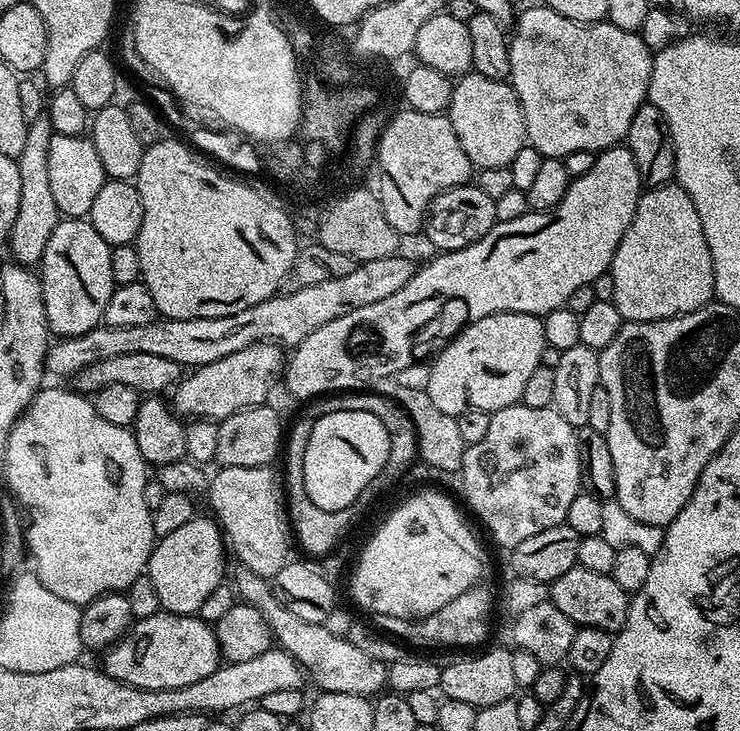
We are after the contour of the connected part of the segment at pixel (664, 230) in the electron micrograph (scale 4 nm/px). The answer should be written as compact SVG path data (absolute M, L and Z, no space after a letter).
M669 182L641 191L634 218L622 234L610 271L614 278L612 303L624 322L690 314L713 299L716 287L710 246L702 230L702 218L698 218L686 190Z

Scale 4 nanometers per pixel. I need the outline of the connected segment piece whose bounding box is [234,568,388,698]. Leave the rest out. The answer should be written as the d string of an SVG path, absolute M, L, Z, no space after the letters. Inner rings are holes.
M240 568L237 573L234 588L239 599L245 604L254 606L262 613L270 626L275 643L283 651L289 652L307 669L310 673L310 680L317 684L317 689L325 692L358 694L369 698L385 691L388 683L387 664L376 661L369 654L363 653L343 635L335 636L328 626L306 622L302 618L298 618L298 614L290 614L290 610L286 610L280 605L279 596L274 594L265 577L254 574L249 568ZM310 671L312 671L312 676Z

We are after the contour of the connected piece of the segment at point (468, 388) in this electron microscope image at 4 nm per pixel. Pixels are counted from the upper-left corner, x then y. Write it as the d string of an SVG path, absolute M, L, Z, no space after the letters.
M521 312L490 314L467 324L435 353L437 356L436 360L431 361L430 382L426 390L434 401L434 406L438 406L438 410L443 410L445 414L457 417L468 408L494 413L511 404L520 403L520 395L530 374L534 374L536 367L545 359L544 352L546 353L544 321L541 317Z

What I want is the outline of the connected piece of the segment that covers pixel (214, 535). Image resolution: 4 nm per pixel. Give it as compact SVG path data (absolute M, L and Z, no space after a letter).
M197 514L190 522L186 522L186 526L159 537L152 549L146 574L154 584L163 611L179 616L199 613L202 601L225 579L224 534L215 519L205 516Z

